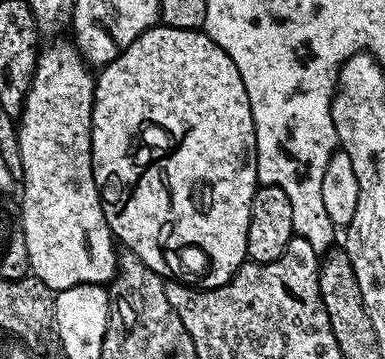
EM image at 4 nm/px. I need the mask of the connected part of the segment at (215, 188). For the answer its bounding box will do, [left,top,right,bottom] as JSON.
[91,26,259,288]

